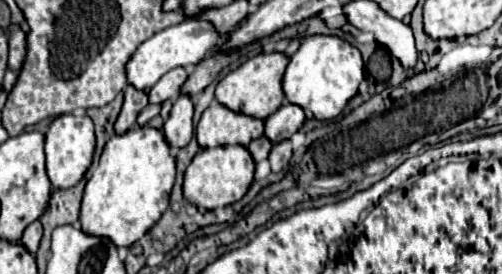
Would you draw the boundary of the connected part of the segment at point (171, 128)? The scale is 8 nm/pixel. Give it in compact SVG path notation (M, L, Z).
M181 94L171 108L171 114L163 126L165 138L171 146L187 146L193 136L193 100L189 94Z

